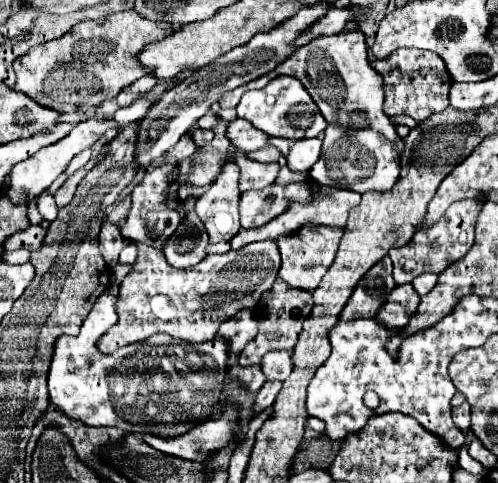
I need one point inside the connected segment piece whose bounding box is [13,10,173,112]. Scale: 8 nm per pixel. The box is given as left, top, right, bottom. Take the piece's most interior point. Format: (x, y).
(98, 58)

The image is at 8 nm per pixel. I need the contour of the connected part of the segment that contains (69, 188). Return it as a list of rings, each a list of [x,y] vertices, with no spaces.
[[[83,166],[81,170],[77,170],[71,178],[67,178],[67,182],[55,192],[55,202],[57,202],[57,208],[63,208],[67,206],[71,200],[73,200],[73,194],[75,194],[75,188],[79,186],[79,182],[83,180],[83,176],[89,172],[89,166]]]

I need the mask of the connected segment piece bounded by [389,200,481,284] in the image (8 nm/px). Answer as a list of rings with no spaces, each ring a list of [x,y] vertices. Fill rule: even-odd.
[[[459,200],[449,206],[449,210],[441,216],[437,224],[431,228],[417,232],[403,248],[389,250],[389,258],[393,260],[393,278],[397,284],[413,282],[415,276],[423,272],[443,272],[447,264],[463,258],[471,244],[475,242],[475,220],[481,210],[481,204],[477,200]]]

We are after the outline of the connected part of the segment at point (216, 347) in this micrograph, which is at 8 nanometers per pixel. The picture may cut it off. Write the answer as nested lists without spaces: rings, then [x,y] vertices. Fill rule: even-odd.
[[[211,340],[207,344],[207,354],[211,354],[211,358],[215,362],[219,362],[219,372],[225,372],[227,368],[227,352],[229,352],[229,346],[225,340]]]

